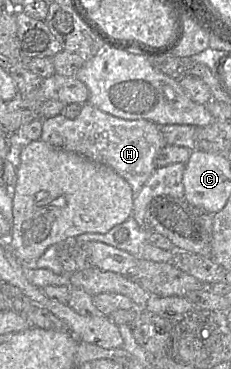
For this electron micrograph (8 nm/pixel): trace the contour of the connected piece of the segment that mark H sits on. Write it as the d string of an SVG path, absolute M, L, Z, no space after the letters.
M88 102L83 104L75 119L60 114L42 120L42 141L112 168L130 184L135 195L157 168L156 156L166 145L158 124L144 119L122 119L105 113Z

